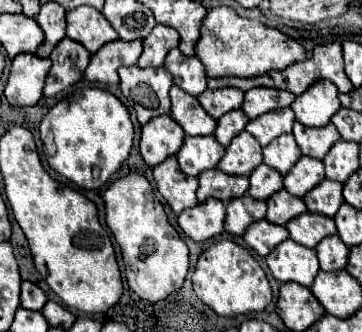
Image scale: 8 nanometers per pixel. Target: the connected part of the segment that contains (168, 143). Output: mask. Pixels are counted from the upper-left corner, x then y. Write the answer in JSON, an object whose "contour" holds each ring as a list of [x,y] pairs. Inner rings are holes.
{"contour":[[[170,114],[156,116],[142,126],[140,154],[148,166],[156,166],[180,150],[184,136],[182,126],[178,126]]]}

